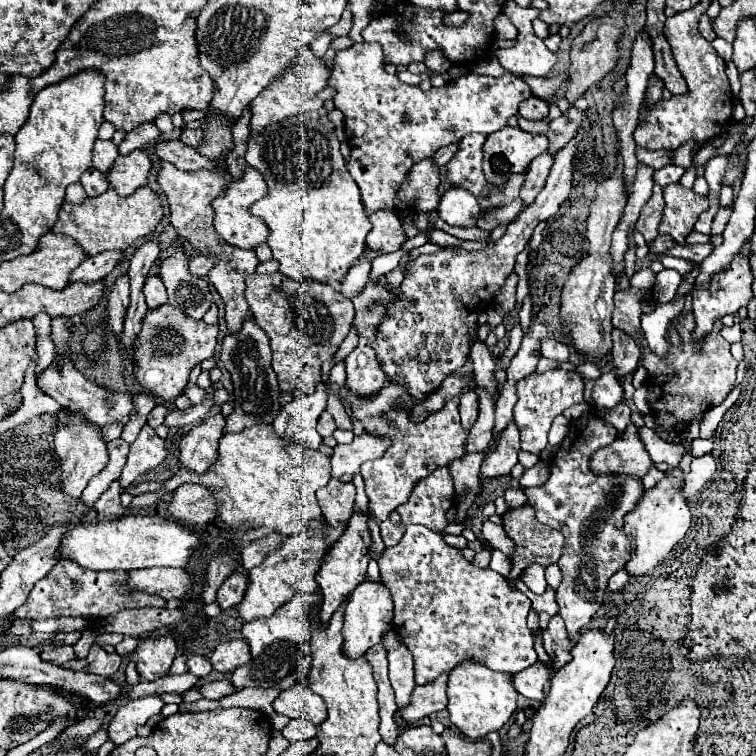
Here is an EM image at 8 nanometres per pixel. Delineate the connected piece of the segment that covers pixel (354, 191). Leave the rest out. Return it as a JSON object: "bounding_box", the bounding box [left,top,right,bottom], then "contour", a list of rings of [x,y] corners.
{"bounding_box":[246,115,372,283],"contour":[[[296,115],[292,119],[266,127],[256,137],[252,135],[248,141],[246,163],[258,169],[268,185],[268,195],[256,201],[250,207],[250,213],[260,217],[268,225],[270,235],[266,243],[272,249],[274,259],[280,263],[280,273],[292,279],[340,283],[364,251],[364,241],[372,229],[372,223],[366,215],[366,207],[362,207],[362,195],[358,195],[358,185],[348,173],[346,163],[340,155],[340,141],[336,139],[336,135],[328,131],[320,121],[314,121],[306,115]]]}

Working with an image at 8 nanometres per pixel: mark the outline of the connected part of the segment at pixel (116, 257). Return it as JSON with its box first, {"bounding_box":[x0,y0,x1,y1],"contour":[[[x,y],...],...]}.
{"bounding_box":[70,251,122,283],"contour":[[[106,251],[106,253],[98,253],[98,255],[90,255],[86,257],[72,273],[70,273],[70,283],[94,283],[100,281],[102,277],[106,277],[116,263],[120,261],[122,251]]]}

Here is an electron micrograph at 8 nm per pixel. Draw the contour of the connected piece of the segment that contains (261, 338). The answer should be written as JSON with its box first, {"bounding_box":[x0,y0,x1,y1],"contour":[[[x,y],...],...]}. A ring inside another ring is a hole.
{"bounding_box":[220,317,280,435],"contour":[[[246,317],[240,331],[226,333],[226,337],[222,339],[220,361],[230,371],[234,383],[234,413],[226,417],[224,435],[238,433],[258,423],[272,423],[280,411],[280,401],[278,401],[280,389],[278,389],[274,369],[270,365],[268,335],[256,325],[254,317]]]}

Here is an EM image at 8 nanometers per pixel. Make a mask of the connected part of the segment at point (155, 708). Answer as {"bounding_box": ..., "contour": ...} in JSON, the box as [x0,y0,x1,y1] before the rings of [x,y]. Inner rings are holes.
{"bounding_box":[108,695,164,745],"contour":[[[144,695],[134,701],[128,701],[124,707],[118,709],[114,719],[110,721],[108,735],[114,745],[122,745],[124,741],[136,737],[136,727],[144,725],[148,717],[160,713],[164,707],[162,695]]]}

